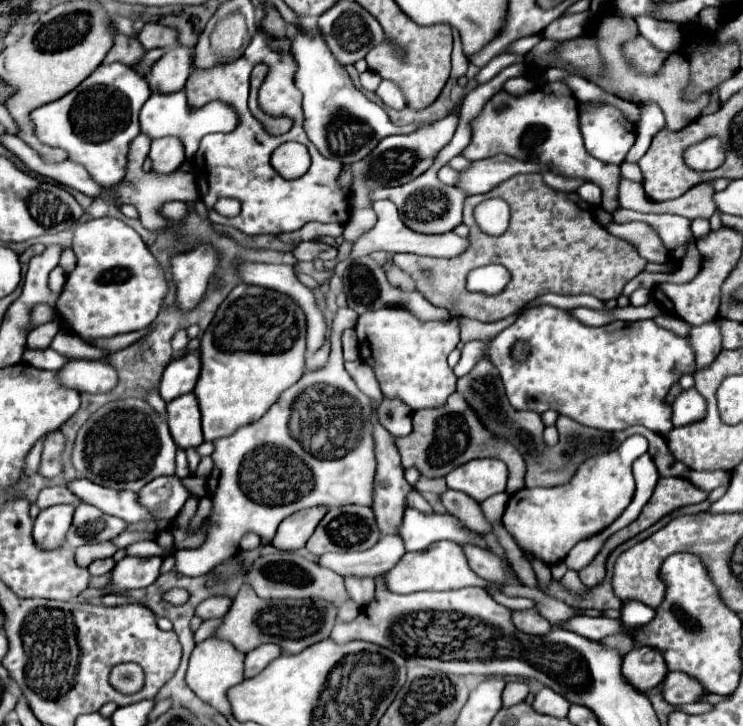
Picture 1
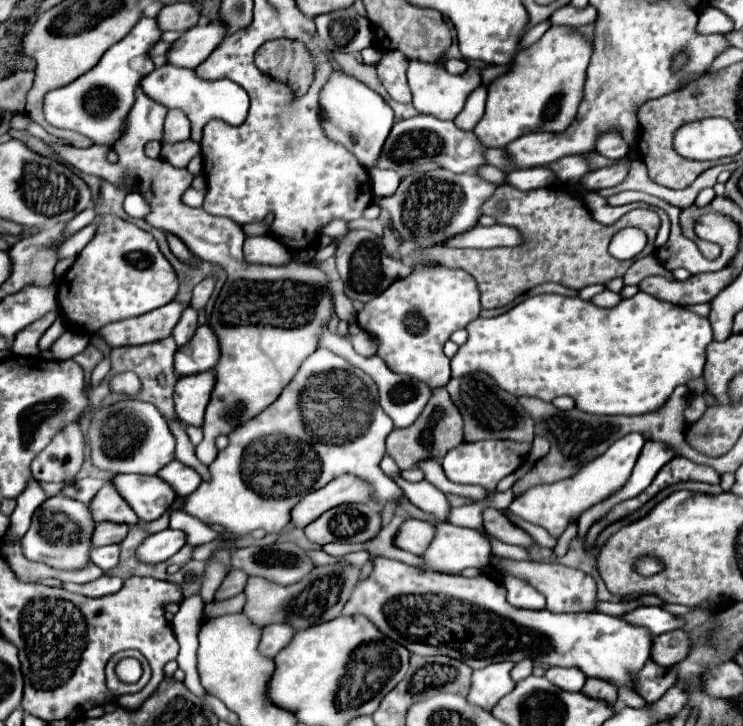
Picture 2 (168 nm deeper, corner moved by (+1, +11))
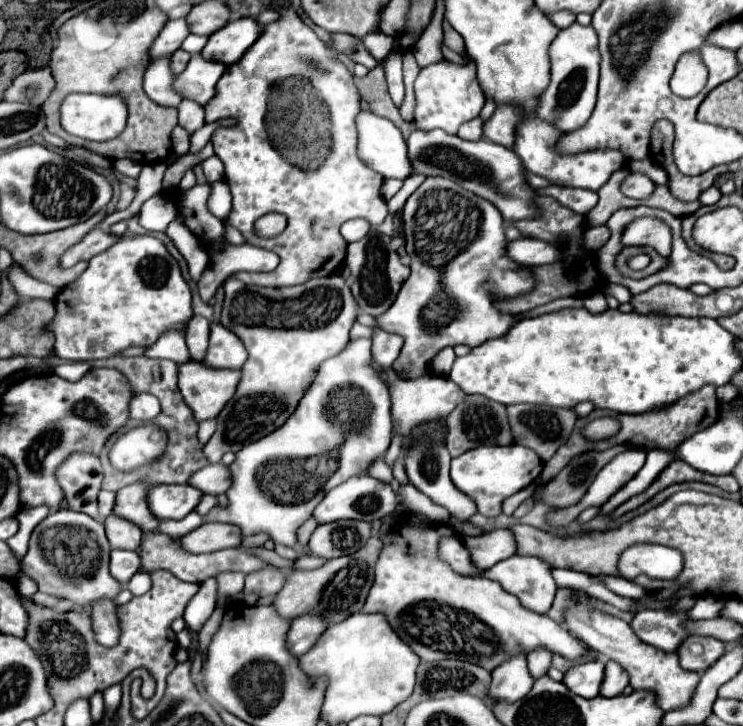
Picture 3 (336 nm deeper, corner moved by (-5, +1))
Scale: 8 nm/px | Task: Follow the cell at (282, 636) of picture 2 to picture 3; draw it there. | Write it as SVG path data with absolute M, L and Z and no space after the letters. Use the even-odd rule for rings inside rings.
M304 614L302 618L294 618L294 622L290 624L290 630L286 634L286 648L292 656L302 656L306 654L316 640L320 638L320 634L326 630L326 622L322 622L322 618L314 618L312 614Z

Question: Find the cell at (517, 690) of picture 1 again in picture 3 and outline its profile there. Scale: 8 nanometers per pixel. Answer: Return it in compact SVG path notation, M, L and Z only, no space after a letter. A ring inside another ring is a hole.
M534 650L534 654L528 654L530 676L534 680L542 678L548 672L548 668L550 668L550 660L552 660L552 654L546 654L544 650Z

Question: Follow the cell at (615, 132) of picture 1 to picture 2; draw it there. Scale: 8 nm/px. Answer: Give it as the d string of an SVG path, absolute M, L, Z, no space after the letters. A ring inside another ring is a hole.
M606 132L598 138L596 142L596 152L610 158L610 160L620 160L630 152L630 146L620 138L616 132Z

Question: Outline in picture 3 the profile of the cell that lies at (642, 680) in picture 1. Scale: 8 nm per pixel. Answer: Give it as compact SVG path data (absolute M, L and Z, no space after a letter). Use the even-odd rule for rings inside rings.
M688 636L676 650L680 658L680 666L690 672L704 672L724 652L726 652L726 644L710 636Z

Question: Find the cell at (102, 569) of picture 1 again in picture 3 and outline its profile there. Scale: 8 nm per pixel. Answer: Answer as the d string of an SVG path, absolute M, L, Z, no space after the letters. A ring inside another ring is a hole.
M112 550L110 554L110 574L120 582L126 584L140 568L140 556L128 550Z

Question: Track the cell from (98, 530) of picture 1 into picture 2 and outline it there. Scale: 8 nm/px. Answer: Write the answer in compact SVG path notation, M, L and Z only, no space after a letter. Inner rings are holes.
M106 482L100 488L100 492L90 502L90 510L92 510L92 516L96 522L108 520L108 522L130 524L130 526L140 522L136 512L132 512L132 508L128 508L128 502L116 492L116 488L112 488L112 482Z

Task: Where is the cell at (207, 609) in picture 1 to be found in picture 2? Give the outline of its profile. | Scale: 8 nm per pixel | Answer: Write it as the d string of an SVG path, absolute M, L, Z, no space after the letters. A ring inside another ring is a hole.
M232 568L230 574L224 578L222 586L218 588L216 600L226 600L226 598L232 598L232 596L244 592L244 584L246 584L246 582L248 582L248 574Z

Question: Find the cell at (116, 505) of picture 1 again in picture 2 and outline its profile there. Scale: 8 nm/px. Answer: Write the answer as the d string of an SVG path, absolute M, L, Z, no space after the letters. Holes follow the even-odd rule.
M118 474L112 482L116 490L124 496L124 500L128 500L138 518L142 518L144 522L160 518L176 498L172 486L158 476Z

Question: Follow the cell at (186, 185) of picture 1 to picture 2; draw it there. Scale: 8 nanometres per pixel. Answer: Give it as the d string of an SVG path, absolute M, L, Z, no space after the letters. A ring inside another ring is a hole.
M138 86L136 102L128 114L128 130L112 146L120 158L116 164L106 160L108 148L98 144L90 148L54 146L54 150L74 168L108 180L118 188L122 188L124 176L136 176L140 184L134 186L134 192L140 192L152 206L146 220L154 228L180 236L200 260L212 262L228 274L208 320L208 326L218 334L222 352L216 366L216 386L204 416L204 440L196 446L196 458L208 466L218 454L214 440L222 434L228 436L234 428L268 408L296 376L300 364L318 348L318 338L334 312L334 302L328 276L318 266L294 260L284 266L248 264L242 258L244 232L234 220L212 216L204 208L192 208L182 202L182 194L190 188L194 176L186 168L174 168L160 158L152 160L144 154L146 142L162 138L166 112L162 104L144 96L144 90Z

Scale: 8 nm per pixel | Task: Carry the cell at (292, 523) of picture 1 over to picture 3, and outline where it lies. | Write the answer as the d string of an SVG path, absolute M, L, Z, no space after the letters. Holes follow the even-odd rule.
M354 476L346 482L342 482L340 486L332 488L324 500L316 506L314 510L314 518L318 524L326 524L326 522L334 522L334 520L342 520L342 518L352 518L352 520L368 520L368 522L374 522L374 520L380 520L382 516L394 512L394 506L398 504L398 498L396 494L392 492L390 484L384 484L384 482L378 482L376 478L372 476Z

